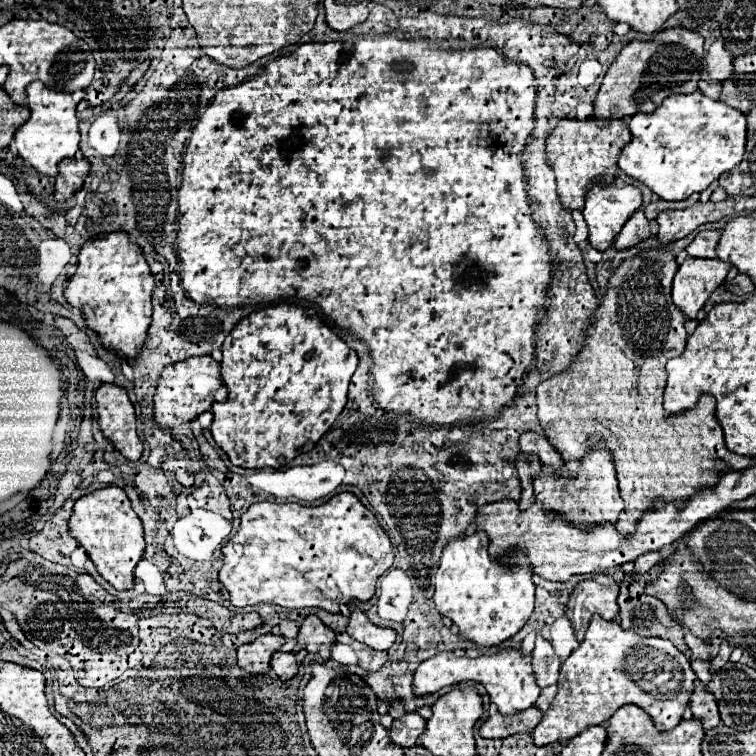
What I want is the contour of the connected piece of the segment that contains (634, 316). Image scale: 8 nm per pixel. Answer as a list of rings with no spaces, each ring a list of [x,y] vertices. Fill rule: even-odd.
[[[666,247],[648,249],[646,253],[650,253],[650,259],[630,257],[624,259],[618,269],[614,269],[600,305],[590,315],[592,333],[584,335],[584,347],[580,347],[580,353],[566,371],[552,375],[536,387],[540,425],[566,465],[584,457],[588,451],[586,439],[590,435],[596,439],[606,439],[606,445],[614,451],[614,457],[632,457],[632,477],[618,477],[618,487],[624,501],[624,515],[638,517],[642,511],[652,509],[652,499],[656,497],[664,501],[684,501],[684,497],[696,493],[698,489],[714,485],[718,481],[718,469],[714,465],[718,457],[728,461],[726,465],[732,469],[746,469],[752,463],[750,457],[728,451],[720,423],[714,415],[716,401],[712,395],[702,395],[696,407],[684,413],[664,413],[662,393],[666,387],[666,361],[684,351],[688,333],[684,329],[684,315],[672,303],[670,295],[672,277],[678,269],[676,257]]]

